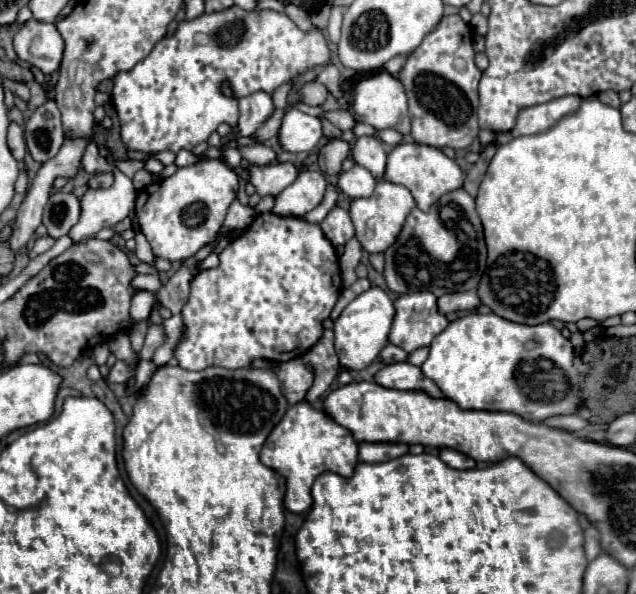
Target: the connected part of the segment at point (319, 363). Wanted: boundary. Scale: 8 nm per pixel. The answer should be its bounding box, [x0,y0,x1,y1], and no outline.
[302,329,340,402]

